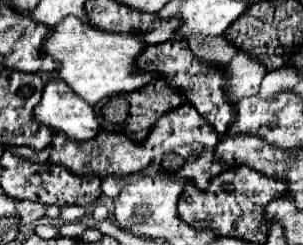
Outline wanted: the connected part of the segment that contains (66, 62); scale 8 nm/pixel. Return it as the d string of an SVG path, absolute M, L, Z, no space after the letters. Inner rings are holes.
M75 16L63 18L63 22L55 24L53 34L43 40L41 50L55 58L59 64L51 78L65 82L79 98L87 104L97 104L99 100L119 94L119 92L133 92L135 88L145 86L151 80L151 74L135 74L135 58L145 48L143 40L137 34L111 34L105 30L97 30L89 24L83 24Z

